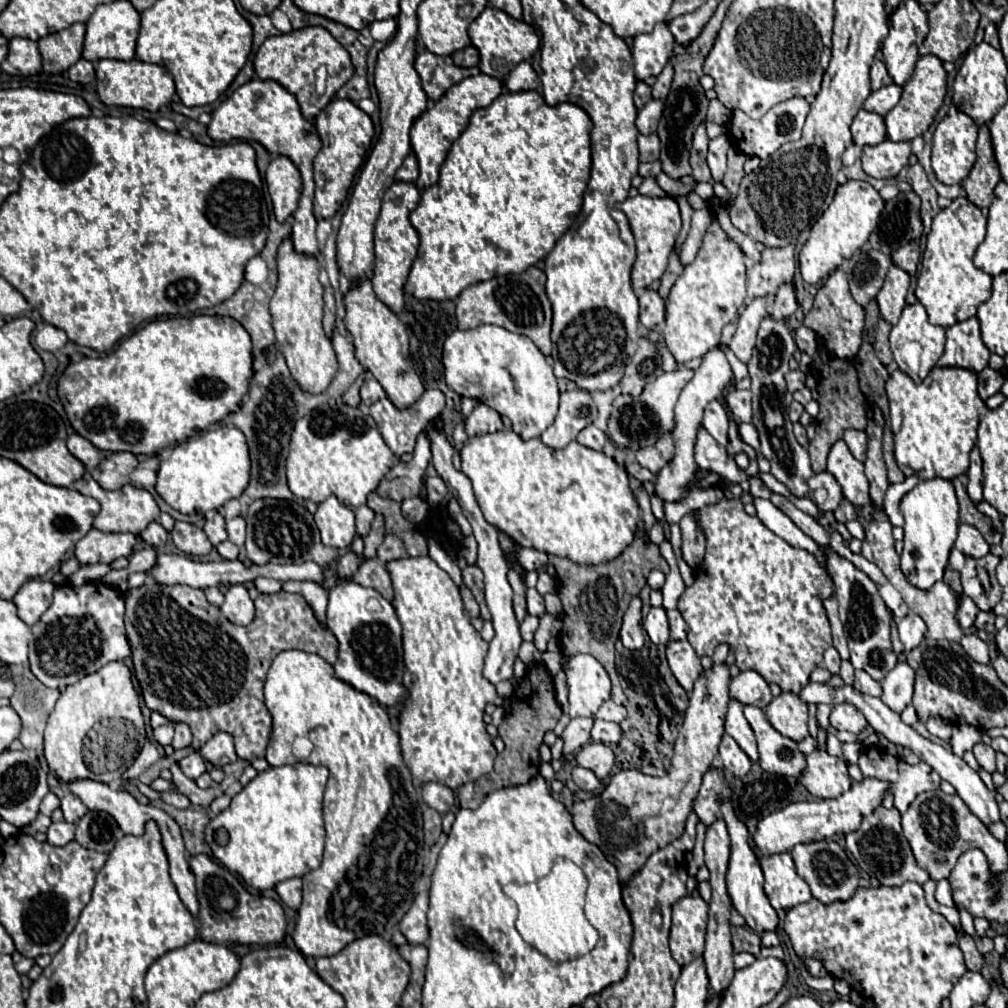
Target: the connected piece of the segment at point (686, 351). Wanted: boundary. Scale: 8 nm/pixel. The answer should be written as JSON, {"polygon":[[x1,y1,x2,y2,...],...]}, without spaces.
{"polygon":[[715,220,705,234,697,258,685,266,683,274,673,284,665,302,665,328,663,340,667,350,679,364,701,358,711,348,719,346,721,330,725,324,737,320,737,310,745,300,745,256,727,240,719,222]]}

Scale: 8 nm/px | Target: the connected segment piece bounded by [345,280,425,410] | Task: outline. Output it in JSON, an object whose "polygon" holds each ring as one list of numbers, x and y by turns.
{"polygon":[[365,280,357,288,351,288,345,294,345,308,345,326,353,336,357,360,375,376,389,400,399,410,413,406,423,396,425,388,419,374,413,368,413,360,409,356,409,338,403,322,375,296,369,280]]}

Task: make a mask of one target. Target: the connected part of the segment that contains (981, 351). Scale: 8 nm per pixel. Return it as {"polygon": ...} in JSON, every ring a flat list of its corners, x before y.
{"polygon":[[967,318,947,328,947,344,937,366,959,366,981,372,989,362,989,350,981,340,979,320]]}

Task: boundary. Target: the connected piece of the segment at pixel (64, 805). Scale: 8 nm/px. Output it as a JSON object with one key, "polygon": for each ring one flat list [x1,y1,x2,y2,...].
{"polygon":[[67,792,61,798,61,810,63,810,63,816,67,822,77,822,83,814,87,814,87,806,71,792]]}

